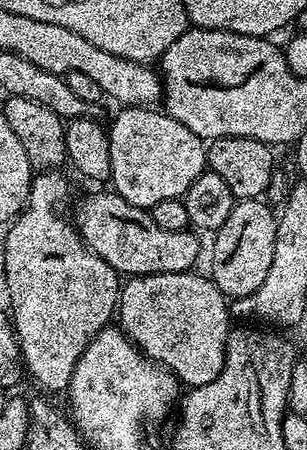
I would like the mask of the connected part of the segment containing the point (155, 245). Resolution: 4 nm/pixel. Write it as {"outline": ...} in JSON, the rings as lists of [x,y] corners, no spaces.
{"outline":[[[95,189],[75,207],[75,230],[86,245],[101,261],[108,263],[120,276],[156,275],[190,271],[199,259],[200,236],[194,230],[169,233],[153,221],[150,210],[129,205],[111,189]]]}

